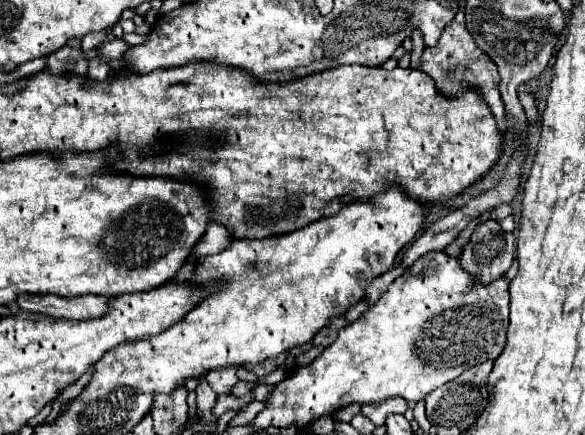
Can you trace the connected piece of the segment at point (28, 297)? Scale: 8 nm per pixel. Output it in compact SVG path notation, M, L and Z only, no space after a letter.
M18 294L16 304L22 310L34 312L34 314L48 314L52 318L74 318L74 320L82 320L82 318L98 318L98 314L106 314L106 298L102 296L82 296L82 298L62 298L56 294Z

